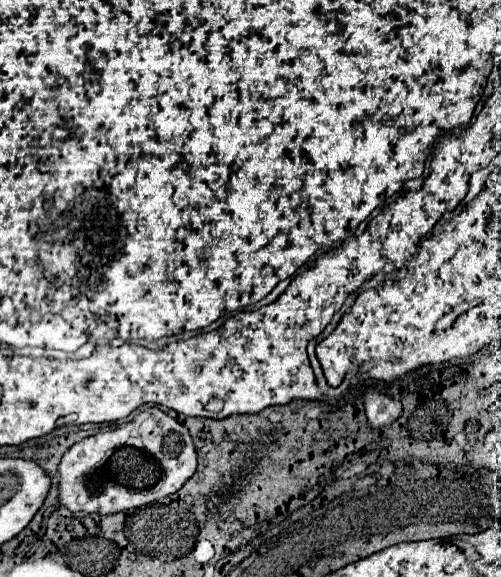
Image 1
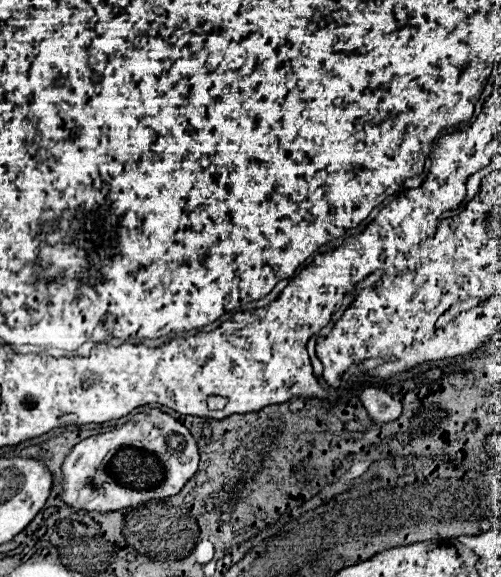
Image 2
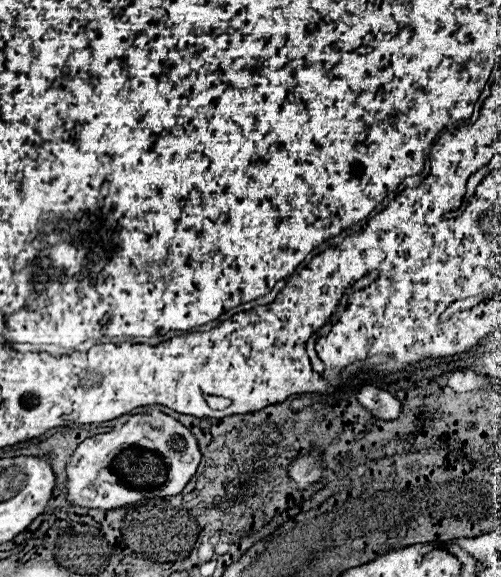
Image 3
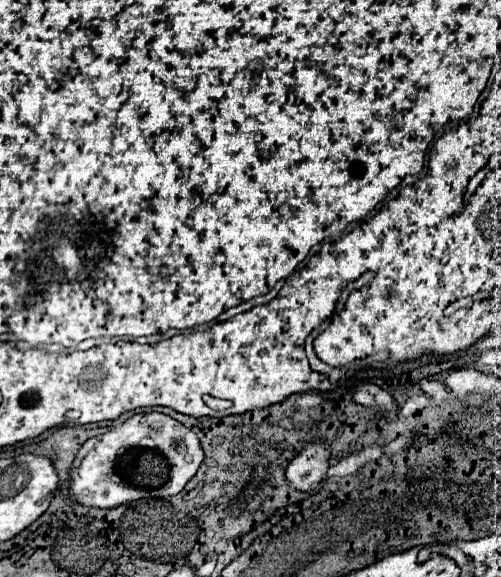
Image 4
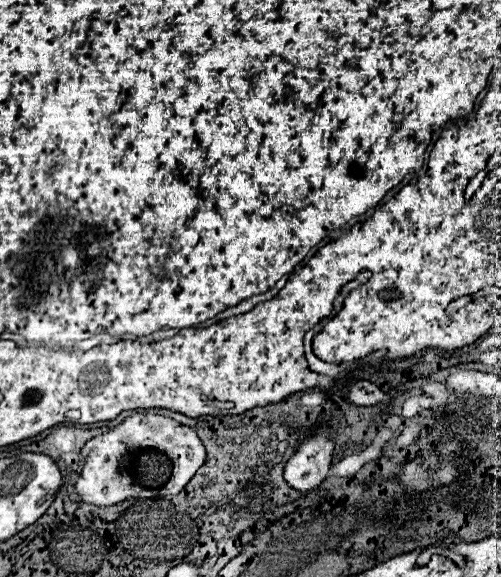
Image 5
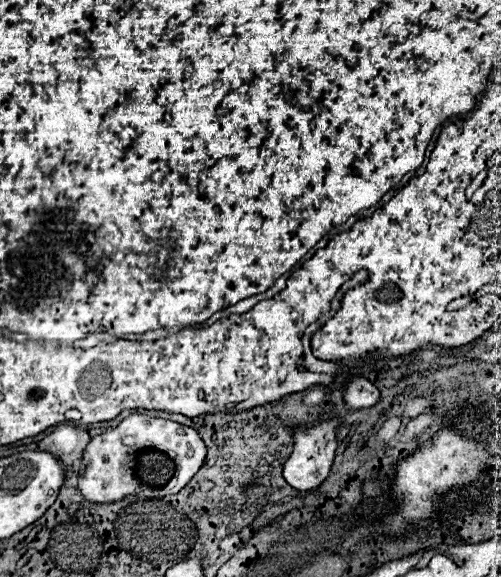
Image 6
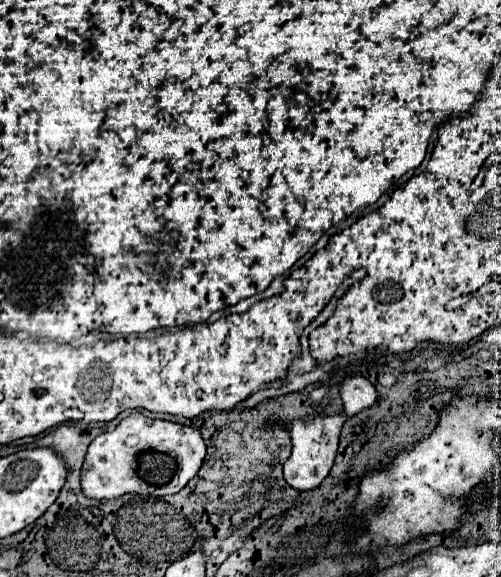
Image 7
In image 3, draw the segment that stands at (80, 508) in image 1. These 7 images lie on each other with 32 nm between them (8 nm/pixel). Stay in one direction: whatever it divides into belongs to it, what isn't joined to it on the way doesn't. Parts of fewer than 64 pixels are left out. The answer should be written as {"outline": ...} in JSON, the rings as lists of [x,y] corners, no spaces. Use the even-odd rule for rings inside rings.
{"outline":[[[158,410],[136,414],[122,428],[78,444],[66,464],[66,500],[80,508],[116,510],[150,498],[174,496],[196,474],[200,458],[194,434],[178,420]]]}

